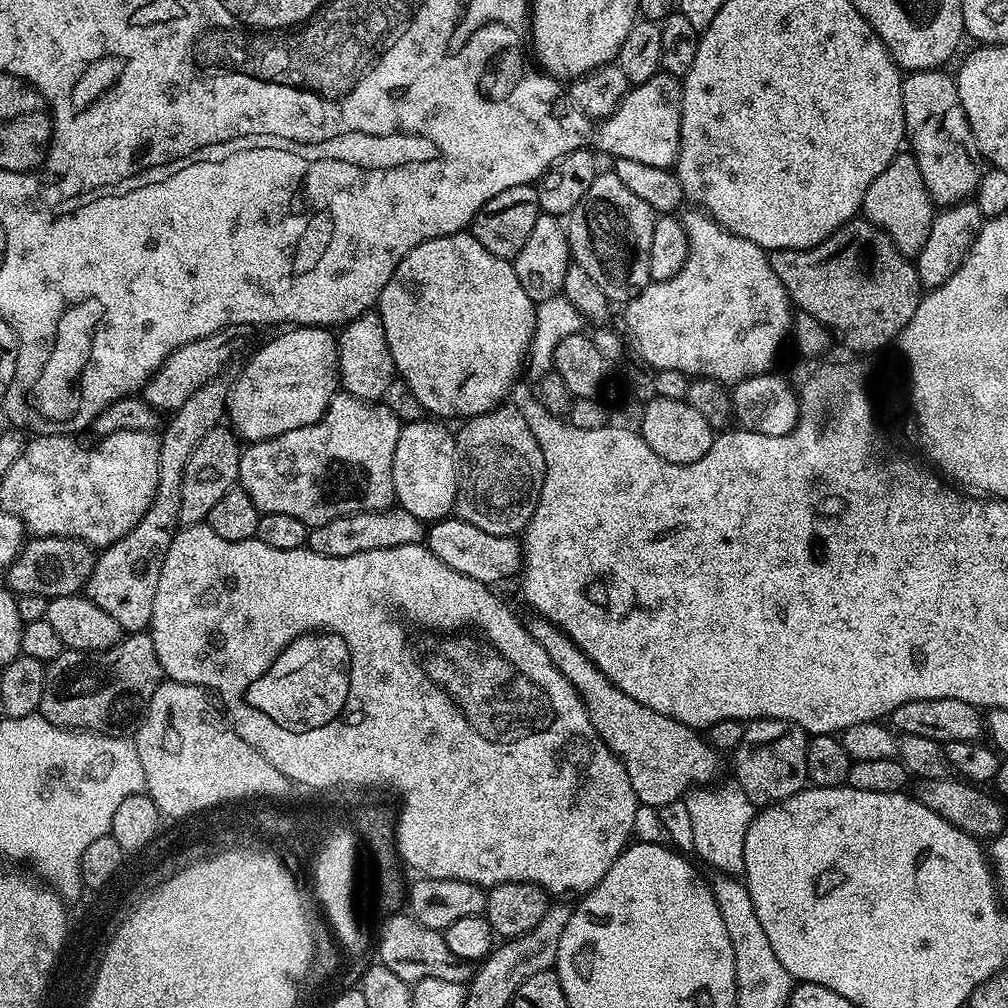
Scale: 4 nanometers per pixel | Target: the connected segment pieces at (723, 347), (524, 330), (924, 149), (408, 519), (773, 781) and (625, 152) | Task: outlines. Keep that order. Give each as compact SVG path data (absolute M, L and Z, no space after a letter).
M703 210L691 211L688 213L685 211L682 216L688 239L688 253L682 270L678 270L678 274L674 274L674 278L669 280L649 282L645 288L640 289L640 293L636 297L627 301L625 308L628 309L624 312L624 324L628 327L633 342L636 343L634 345L635 351L640 352L642 358L646 358L646 362L650 362L650 366L657 370L678 370L690 378L717 380L718 383L725 386L735 386L751 376L763 376L771 373L773 371L772 363L775 362L776 355L779 354L780 347L784 344L784 339L789 339L794 321L794 305L788 299L788 291L782 286L778 274L774 274L774 266L770 266L768 252L765 249L759 248L754 242L750 242L746 238L727 232L707 212Z
M468 230L455 232L449 236L439 236L414 246L410 254L406 254L406 258L398 262L390 282L386 282L378 301L382 326L386 330L386 342L390 346L392 361L396 363L399 379L405 380L410 390L414 390L418 402L422 402L425 413L436 418L444 418L440 416L460 416L459 418L481 416L482 413L497 407L507 397L504 395L508 391L510 393L513 391L514 385L521 379L522 369L528 359L528 348L532 344L532 335L536 329L536 309L537 305L530 298L530 294L522 290L522 282L518 282L518 274L512 268L511 263L500 256L490 254L490 250L486 250L486 246L482 246L482 242L478 242L478 238L474 238Z
M931 68L925 72L908 72L903 77L902 106L904 107L904 130L910 151L916 157L918 170L922 170L922 182L926 184L928 197L933 205L951 206L964 201L975 193L982 175L982 157L974 142L974 134L970 130L970 122L962 110L962 102L958 98L958 86L947 71Z
M393 506L383 508L381 512L355 512L349 516L339 516L320 528L313 528L308 533L307 547L318 554L346 558L350 554L362 554L366 550L386 550L394 546L419 544L425 536L425 521L414 518L410 510Z
M753 720L743 725L744 733L732 752L732 772L742 786L746 798L757 806L778 804L798 794L808 784L806 746L810 736L794 722L785 720Z
M658 74L650 78L643 86L629 87L624 100L616 109L616 115L603 121L602 128L608 131L608 141L604 148L612 158L625 160L634 158L634 162L646 162L646 166L662 166L672 168L676 162L676 155L680 149L680 119L682 118L682 84L677 77L667 74Z

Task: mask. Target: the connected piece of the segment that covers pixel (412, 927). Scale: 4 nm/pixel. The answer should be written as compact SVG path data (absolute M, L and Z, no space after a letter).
M408 914L389 915L384 922L384 929L380 932L378 960L390 970L394 970L398 978L402 978L410 986L417 980L426 978L443 978L446 982L459 984L471 981L474 975L473 965L458 958L458 954L450 954L445 949L443 932L435 932L422 926Z

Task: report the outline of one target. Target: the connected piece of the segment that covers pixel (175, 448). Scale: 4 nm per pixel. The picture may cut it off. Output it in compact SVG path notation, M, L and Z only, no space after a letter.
M217 378L194 390L180 408L167 417L160 436L160 453L158 454L158 490L152 499L150 510L142 514L138 526L130 530L118 542L103 549L96 556L96 565L90 578L84 584L83 595L87 596L94 606L106 610L114 622L125 633L142 632L148 628L154 614L154 594L158 590L158 574L162 574L162 562L170 542L181 527L180 507L182 506L182 478L190 454L202 442L209 430L217 427L225 419L228 406L229 381Z

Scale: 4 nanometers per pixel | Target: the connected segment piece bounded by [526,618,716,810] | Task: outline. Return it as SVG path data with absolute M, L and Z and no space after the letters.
M543 618L535 619L527 621L529 634L536 639L538 646L542 646L542 650L546 650L546 654L550 654L550 662L554 662L556 669L576 688L576 693L586 706L594 730L622 762L630 778L630 786L634 786L634 794L641 805L657 810L667 809L693 786L709 779L707 776L716 766L716 752L710 745L704 744L703 738L700 737L703 735L697 729L687 728L671 716L663 716L649 708L643 708L638 702L634 702L634 698L630 698L630 694L622 694L622 690L618 690L618 686L614 686L610 678L606 678L606 674L602 674L602 670L598 670L598 666L592 664L589 656L570 639L563 628L557 628L555 624Z

